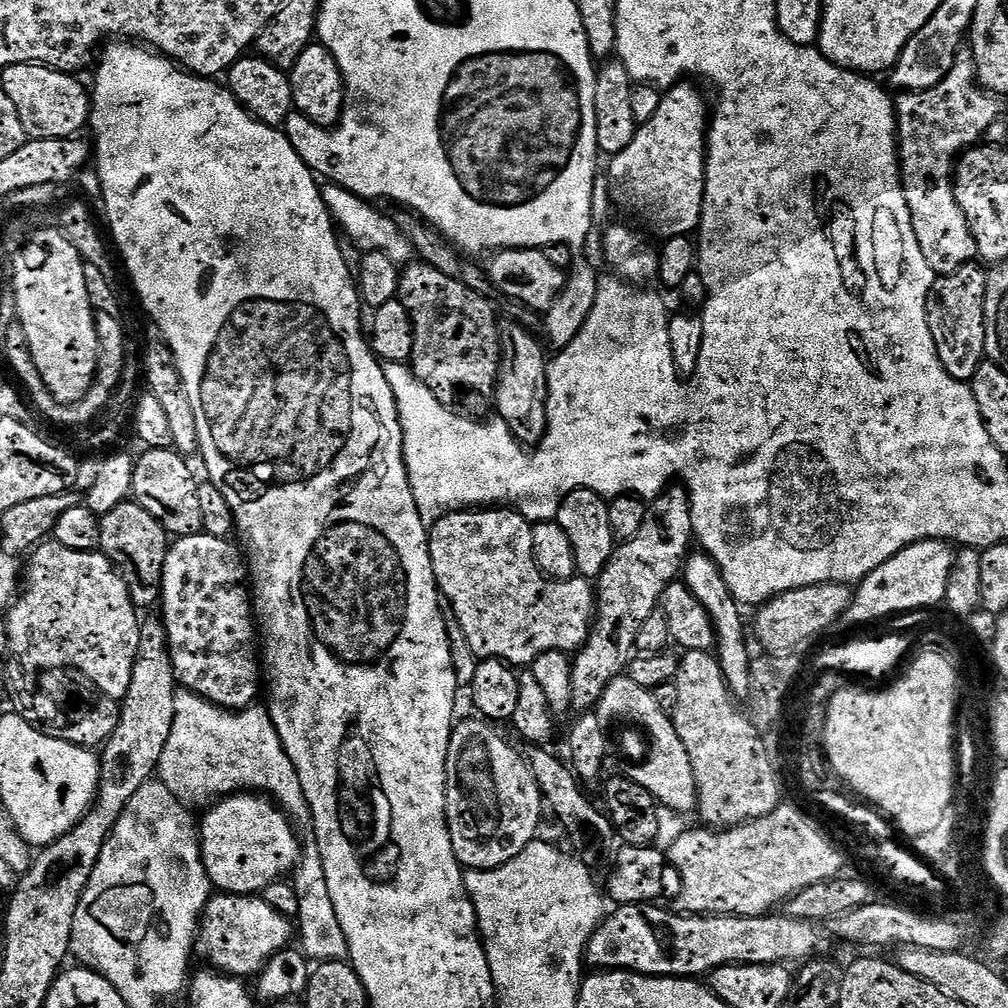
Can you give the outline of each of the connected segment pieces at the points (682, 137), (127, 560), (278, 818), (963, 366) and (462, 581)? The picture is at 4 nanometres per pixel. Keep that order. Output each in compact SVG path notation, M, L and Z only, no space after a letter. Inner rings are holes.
M692 82L673 84L661 95L660 105L650 122L639 125L634 142L622 150L622 154L611 157L612 164L606 169L611 191L611 203L618 209L625 208L637 216L654 235L664 240L675 236L692 236L695 228L701 227L705 219L704 191L708 166L708 129L710 127L710 104Z
M129 498L124 503L114 506L110 514L100 517L102 526L102 542L100 548L105 556L109 556L112 563L119 566L125 573L136 575L136 580L144 588L132 588L132 600L137 609L144 610L153 604L159 605L160 592L164 588L164 567L166 554L170 547L170 533L146 510Z
M235 794L223 797L213 803L204 816L204 824L199 825L200 849L204 852L204 865L213 889L233 896L251 896L263 893L279 876L287 877L300 862L301 837L296 837L297 829L287 812L281 810L267 795Z
M979 263L968 264L949 276L941 276L932 287L932 294L928 301L928 321L936 339L936 348L940 352L940 360L944 368L956 380L971 382L978 366L985 363L984 351L988 348L988 334L990 338L990 301L988 299L987 271L979 268Z
M492 506L487 510L453 510L437 520L431 525L428 534L428 549L430 558L434 566L436 575L436 586L440 589L443 599L452 604L454 614L462 626L462 634L466 634L466 642L470 642L470 650L474 650L477 658L485 660L502 660L505 664L513 666L531 666L538 658L538 654L546 654L546 650L558 650L569 654L575 653L583 648L584 643L588 641L588 634L592 627L594 613L596 611L596 594L593 585L584 578L573 578L571 580L552 580L544 574L544 571L538 566L534 558L534 538L532 537L532 524L527 516L519 511L507 512L507 507Z

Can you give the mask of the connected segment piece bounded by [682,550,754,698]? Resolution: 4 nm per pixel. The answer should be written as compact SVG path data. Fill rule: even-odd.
M696 550L684 562L682 582L692 591L694 598L698 598L702 606L706 606L712 618L712 625L716 628L718 639L718 659L732 695L737 698L751 697L754 692L754 656L748 653L748 640L744 637L744 616L740 613L742 605L734 598L730 586L726 586L726 578L722 570L707 552Z

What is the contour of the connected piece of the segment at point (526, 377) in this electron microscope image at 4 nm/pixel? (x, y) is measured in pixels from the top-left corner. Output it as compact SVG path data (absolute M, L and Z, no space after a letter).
M519 321L503 325L503 339L512 348L510 368L501 371L501 377L494 389L494 408L499 419L506 422L512 435L525 446L539 445L548 432L548 356L541 344Z

